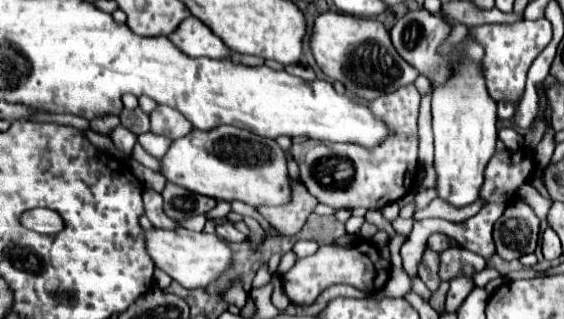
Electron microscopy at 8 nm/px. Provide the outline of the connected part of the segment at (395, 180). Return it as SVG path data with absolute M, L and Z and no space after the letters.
M403 86L391 94L383 94L369 102L375 116L381 116L393 128L397 138L385 140L375 150L357 144L331 144L319 140L305 140L291 146L291 154L299 166L299 176L311 196L333 210L381 210L383 206L403 198L415 184L417 164L417 116L419 92L415 86Z

